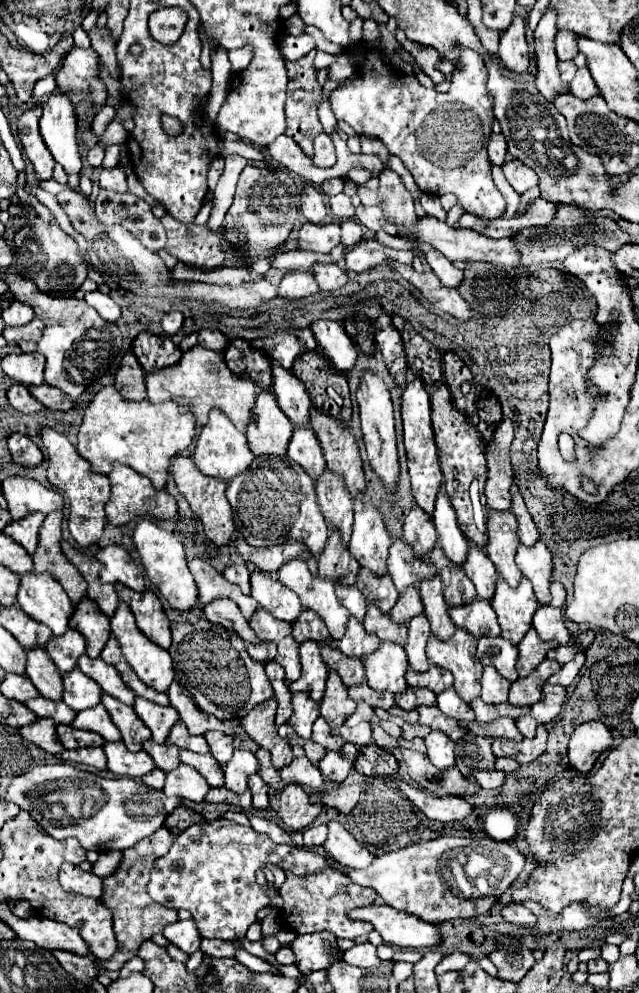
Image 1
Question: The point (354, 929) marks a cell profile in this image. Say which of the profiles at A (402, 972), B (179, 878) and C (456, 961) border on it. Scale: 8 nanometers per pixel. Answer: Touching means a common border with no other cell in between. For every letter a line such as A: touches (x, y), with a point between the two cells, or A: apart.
A: apart
B: touches (311, 873)
C: apart

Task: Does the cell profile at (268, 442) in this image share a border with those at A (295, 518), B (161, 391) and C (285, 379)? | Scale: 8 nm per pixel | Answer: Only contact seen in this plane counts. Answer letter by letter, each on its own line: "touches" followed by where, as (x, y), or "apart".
A: touches (270, 454)
B: touches (251, 409)
C: touches (281, 408)

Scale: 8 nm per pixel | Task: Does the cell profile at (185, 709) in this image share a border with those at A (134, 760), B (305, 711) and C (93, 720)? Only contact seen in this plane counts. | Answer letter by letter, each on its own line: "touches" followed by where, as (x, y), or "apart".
A: apart
B: apart
C: apart

